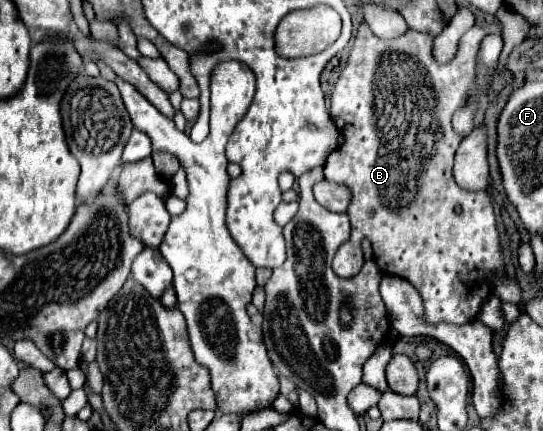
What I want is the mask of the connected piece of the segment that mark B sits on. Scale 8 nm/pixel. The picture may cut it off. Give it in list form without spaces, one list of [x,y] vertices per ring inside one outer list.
[[[362,21],[360,27],[358,27],[358,33],[356,33],[356,39],[354,39],[354,47],[350,49],[348,57],[346,57],[346,65],[344,69],[340,71],[340,77],[338,77],[338,83],[334,87],[334,93],[330,97],[332,101],[332,109],[330,109],[330,115],[332,115],[332,121],[336,123],[338,131],[346,137],[344,145],[338,147],[338,155],[334,157],[328,157],[326,159],[326,167],[324,167],[324,175],[328,181],[334,181],[338,185],[346,185],[350,191],[352,191],[352,201],[346,209],[348,217],[350,217],[350,239],[344,241],[340,245],[340,249],[336,251],[334,255],[334,261],[332,261],[332,269],[336,275],[340,277],[352,277],[360,271],[362,267],[362,249],[360,249],[360,243],[362,239],[370,239],[372,243],[372,251],[374,251],[374,261],[376,265],[382,269],[382,273],[390,273],[390,275],[398,275],[406,281],[410,281],[422,295],[422,301],[424,301],[424,309],[426,309],[426,319],[430,319],[430,323],[440,323],[440,321],[446,321],[446,323],[454,323],[454,325],[464,325],[468,321],[474,321],[478,311],[480,311],[480,305],[482,301],[490,295],[490,281],[488,279],[488,271],[502,271],[502,255],[500,255],[500,241],[498,241],[498,229],[496,229],[496,217],[494,217],[494,209],[492,209],[492,203],[488,199],[488,195],[484,191],[478,191],[478,193],[470,193],[470,191],[464,191],[460,189],[454,179],[452,179],[452,163],[454,163],[454,153],[456,153],[456,147],[460,145],[460,137],[456,137],[456,133],[452,131],[452,113],[464,105],[464,99],[468,97],[468,93],[474,89],[474,67],[476,67],[476,53],[478,53],[478,47],[480,47],[480,41],[486,33],[500,33],[500,29],[496,25],[490,25],[490,27],[478,27],[474,25],[472,29],[468,29],[460,43],[458,43],[458,49],[456,49],[456,55],[450,63],[438,63],[434,59],[434,37],[428,35],[428,33],[420,33],[420,31],[414,31],[414,29],[408,29],[404,35],[398,35],[394,39],[380,39],[376,37],[368,25]]]

